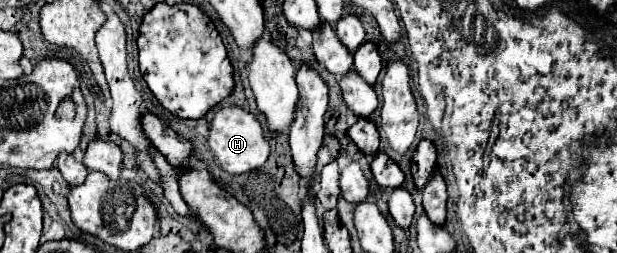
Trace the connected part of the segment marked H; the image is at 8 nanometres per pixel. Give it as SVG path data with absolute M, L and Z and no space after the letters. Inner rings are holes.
M226 106L216 112L216 116L210 124L208 146L210 146L210 152L214 154L218 166L222 170L226 170L228 174L244 174L254 168L260 168L270 154L270 146L264 140L258 118L240 106Z

